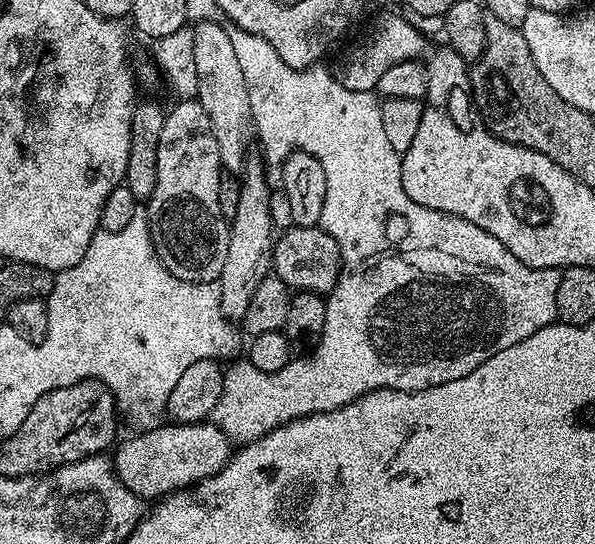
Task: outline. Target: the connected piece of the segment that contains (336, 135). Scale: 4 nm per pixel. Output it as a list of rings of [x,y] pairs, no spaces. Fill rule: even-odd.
[[[316,67],[312,68],[312,81],[308,81],[308,69],[304,69],[304,77],[292,77],[291,70],[288,77],[280,77],[280,81],[284,81],[284,89],[280,89],[280,97],[268,97],[268,101],[272,101],[272,109],[276,109],[276,117],[280,117],[280,121],[268,121],[268,129],[271,132],[270,134],[260,135],[258,141],[264,144],[265,155],[270,160],[276,161],[275,163],[282,163],[289,153],[296,150],[313,153],[322,163],[322,171],[326,171],[326,203],[322,203],[322,219],[319,228],[324,229],[340,245],[340,275],[336,279],[336,285],[332,288],[332,292],[327,294],[324,303],[326,307],[326,327],[322,331],[320,340],[311,346],[309,353],[312,354],[309,357],[300,357],[298,359],[296,357],[290,360],[288,365],[282,367],[281,370],[273,373],[260,371],[249,360],[241,359],[232,370],[229,368],[225,372],[222,395],[214,407],[210,421],[211,424],[216,425],[227,435],[229,442],[247,443],[257,441],[259,437],[265,437],[270,431],[274,431],[279,425],[284,425],[288,421],[293,421],[299,417],[309,417],[312,413],[334,411],[338,407],[348,405],[364,393],[369,393],[375,389],[401,389],[407,393],[413,393],[419,389],[438,387],[442,383],[462,379],[462,375],[470,375],[470,371],[474,371],[474,367],[486,363],[486,359],[490,359],[490,355],[498,355],[498,351],[506,351],[506,347],[514,347],[514,343],[522,343],[522,339],[530,339],[530,335],[534,335],[534,331],[542,331],[542,327],[553,324],[557,320],[556,304],[558,303],[560,269],[535,269],[530,267],[526,263],[514,259],[514,255],[510,255],[510,251],[506,251],[506,247],[502,247],[502,243],[498,243],[498,239],[494,239],[494,235],[482,231],[482,227],[478,227],[461,217],[455,217],[442,211],[434,211],[430,207],[414,203],[414,199],[410,199],[410,195],[406,195],[406,191],[402,187],[401,154],[396,153],[394,147],[390,147],[386,130],[382,127],[382,115],[380,114],[378,97],[375,92],[350,91],[346,87],[342,87],[339,80],[336,80],[332,84],[332,97],[327,101],[324,93],[316,93]],[[410,225],[418,225],[416,231],[420,231],[420,225],[426,225],[426,233],[430,233],[430,247],[434,247],[434,265],[430,265],[430,271],[424,271],[424,275],[420,271],[416,271],[416,269],[406,273],[404,271],[406,265],[386,265],[384,259],[370,259],[370,257],[378,257],[378,255],[372,255],[372,253],[384,251],[384,247],[376,247],[378,239],[390,239],[390,241],[402,243],[402,245],[410,243],[410,241],[404,241],[408,237],[408,233],[410,233]]]

